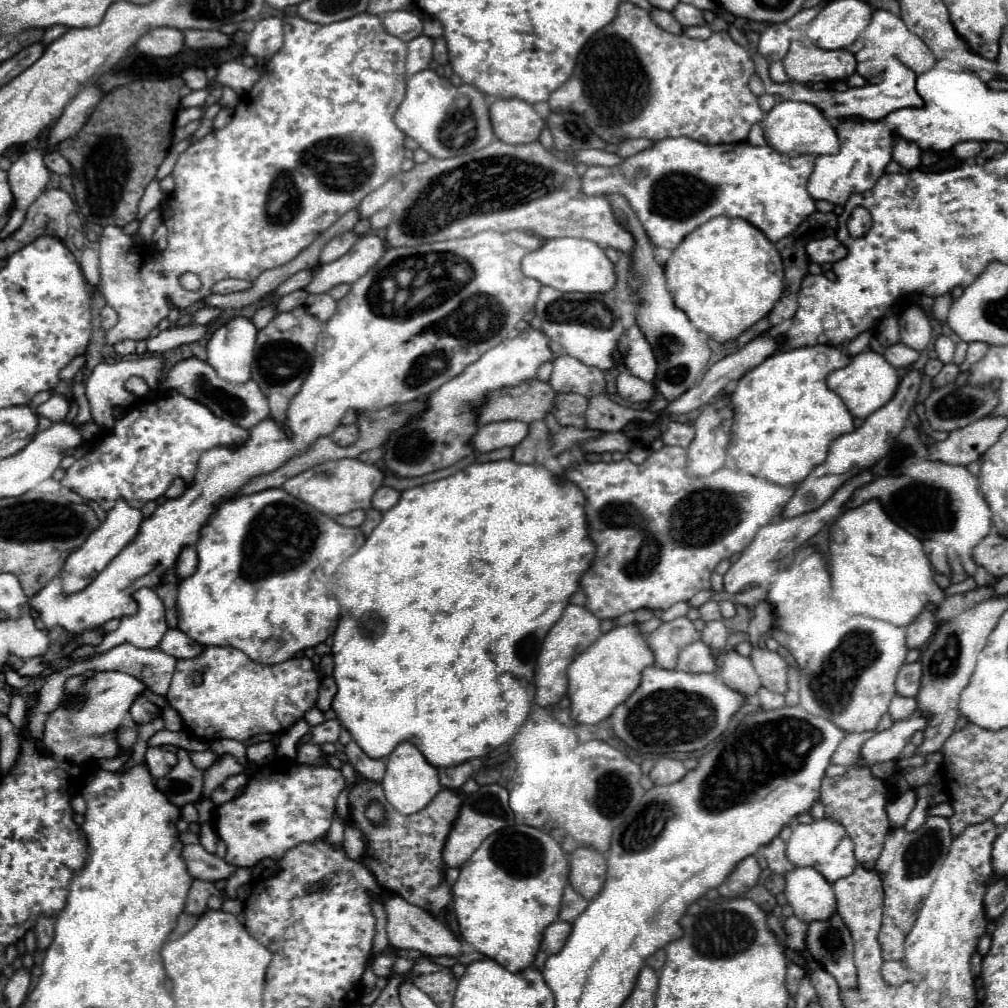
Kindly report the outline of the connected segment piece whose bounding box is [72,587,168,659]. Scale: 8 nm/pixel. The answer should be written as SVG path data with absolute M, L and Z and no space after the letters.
M148 587L134 591L132 597L138 603L138 611L130 617L122 617L118 629L108 633L100 645L78 647L72 653L74 659L90 657L94 653L106 653L108 649L122 643L132 643L142 649L152 649L160 643L162 635L168 631L166 619L164 619L164 603L154 593L154 589L148 589Z

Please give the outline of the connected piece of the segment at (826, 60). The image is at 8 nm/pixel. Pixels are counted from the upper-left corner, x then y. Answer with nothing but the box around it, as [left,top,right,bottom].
[782,41,856,85]

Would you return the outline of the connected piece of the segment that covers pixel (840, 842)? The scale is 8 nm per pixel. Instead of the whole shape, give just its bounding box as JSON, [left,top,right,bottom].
[786,819,858,883]

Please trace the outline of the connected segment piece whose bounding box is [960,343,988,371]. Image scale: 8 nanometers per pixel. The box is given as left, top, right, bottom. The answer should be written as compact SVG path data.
M970 343L970 345L968 345L966 361L960 365L960 369L966 371L970 365L974 365L978 359L982 359L982 355L986 355L986 351L988 351L988 345L986 345L986 343Z

